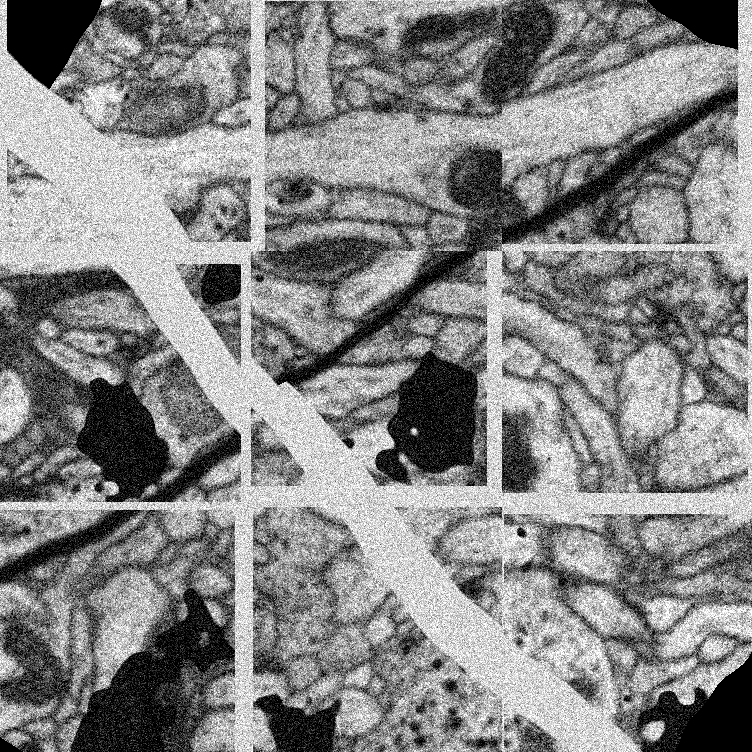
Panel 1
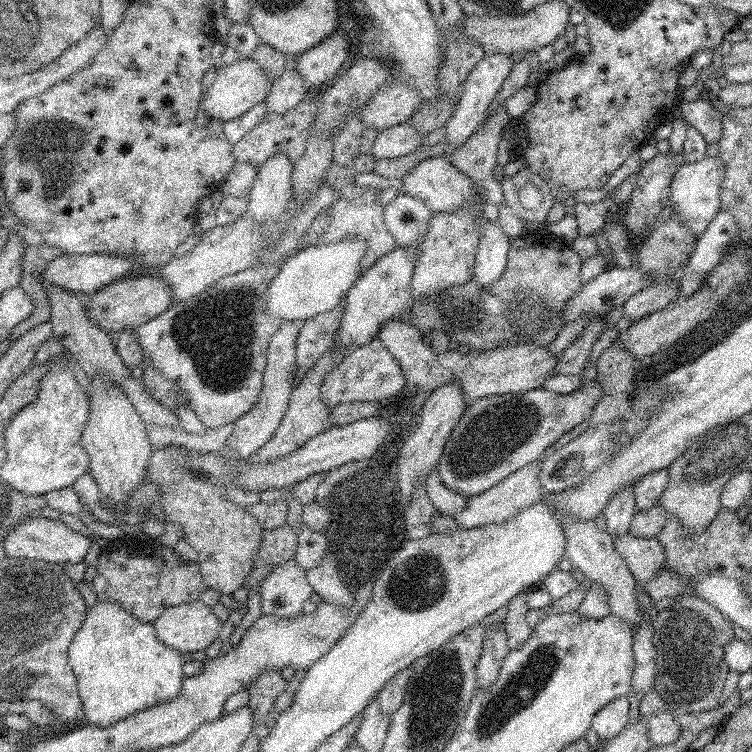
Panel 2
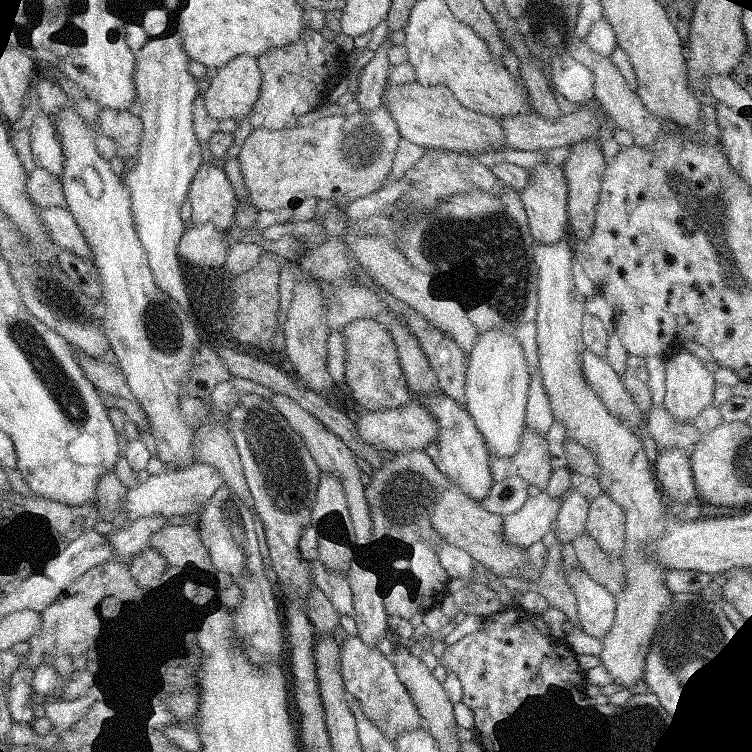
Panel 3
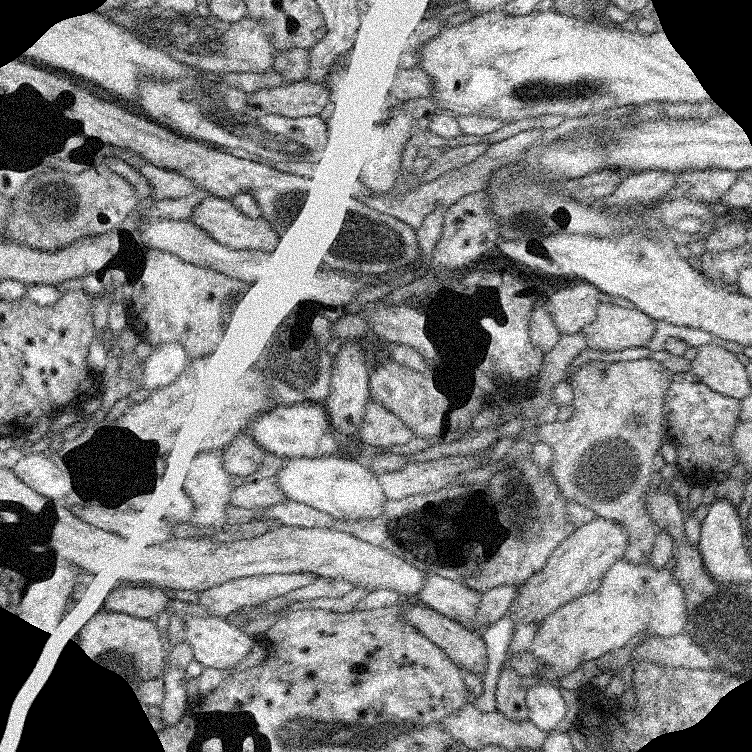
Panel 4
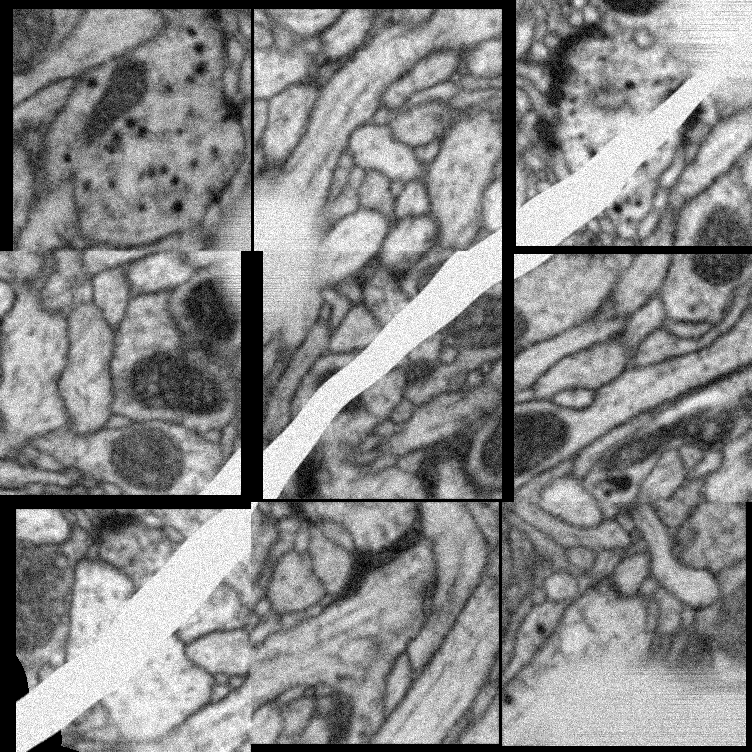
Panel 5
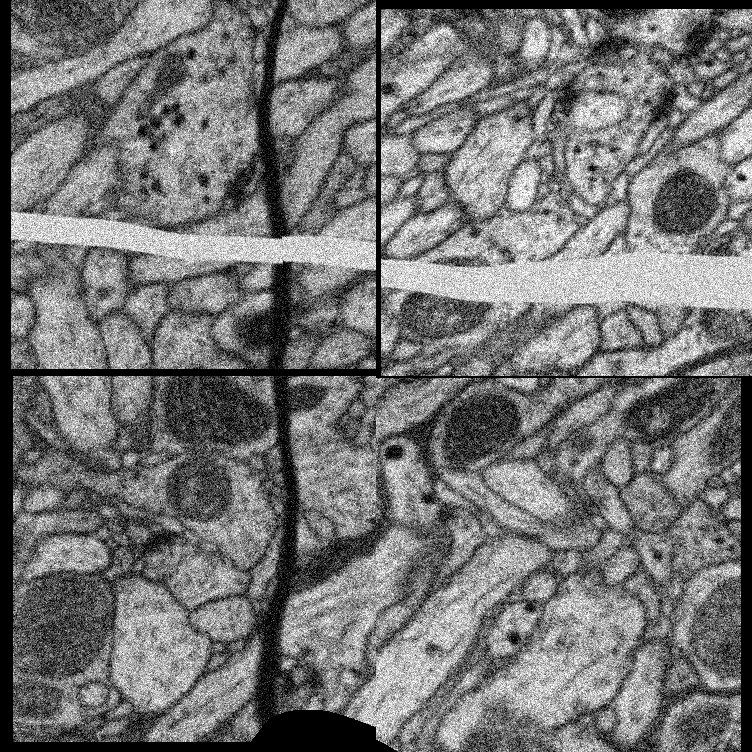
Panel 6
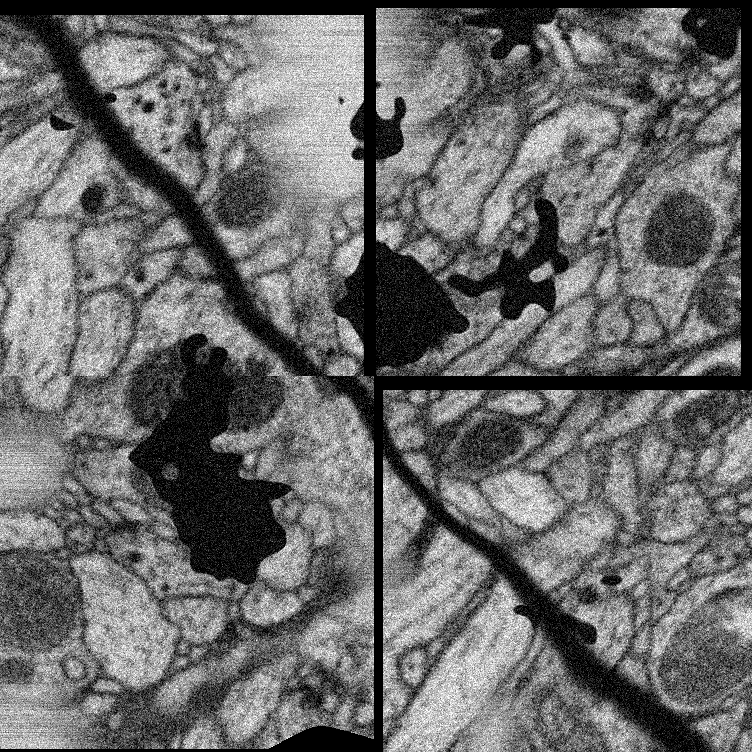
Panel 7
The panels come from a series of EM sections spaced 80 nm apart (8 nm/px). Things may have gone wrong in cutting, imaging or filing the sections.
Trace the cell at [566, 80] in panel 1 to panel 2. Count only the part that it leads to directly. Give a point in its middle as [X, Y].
[328, 751]

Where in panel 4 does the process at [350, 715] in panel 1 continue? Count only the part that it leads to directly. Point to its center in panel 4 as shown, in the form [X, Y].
[217, 644]

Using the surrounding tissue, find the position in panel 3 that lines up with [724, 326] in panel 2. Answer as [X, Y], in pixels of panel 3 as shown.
[304, 712]

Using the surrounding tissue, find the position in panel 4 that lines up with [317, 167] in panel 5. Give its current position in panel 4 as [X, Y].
[258, 549]

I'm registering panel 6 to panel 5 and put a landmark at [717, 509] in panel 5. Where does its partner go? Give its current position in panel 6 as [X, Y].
[688, 520]

